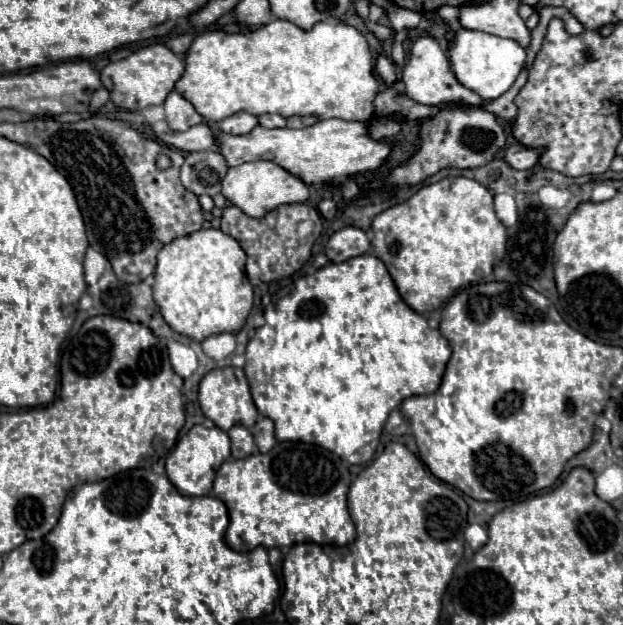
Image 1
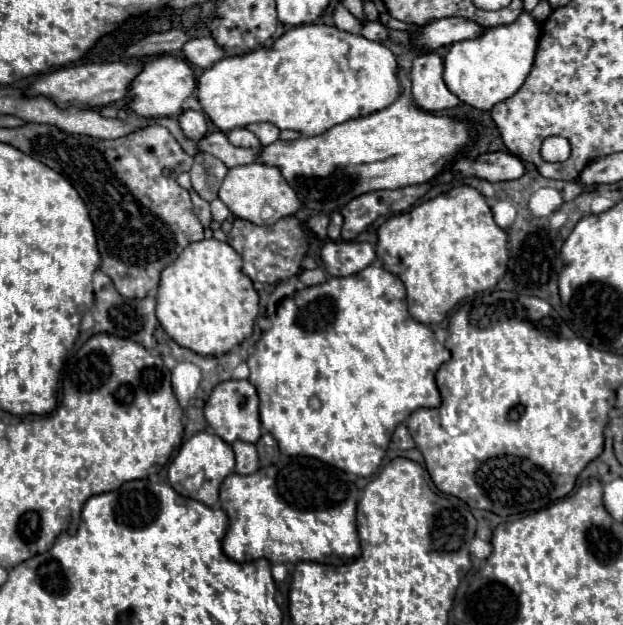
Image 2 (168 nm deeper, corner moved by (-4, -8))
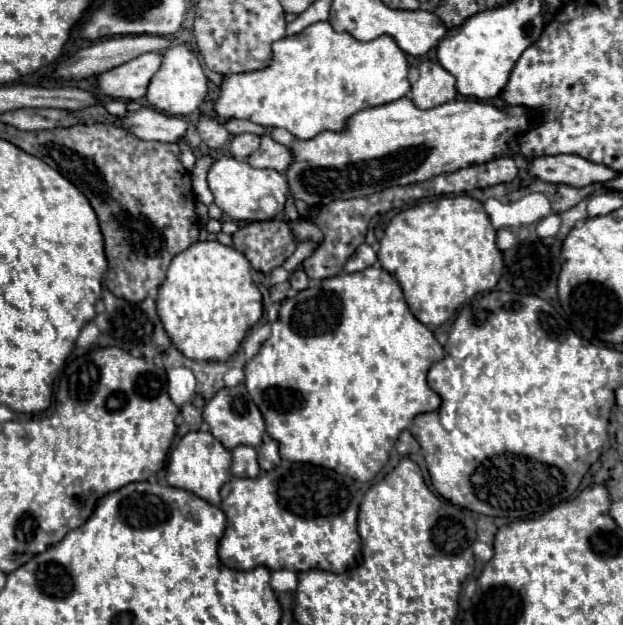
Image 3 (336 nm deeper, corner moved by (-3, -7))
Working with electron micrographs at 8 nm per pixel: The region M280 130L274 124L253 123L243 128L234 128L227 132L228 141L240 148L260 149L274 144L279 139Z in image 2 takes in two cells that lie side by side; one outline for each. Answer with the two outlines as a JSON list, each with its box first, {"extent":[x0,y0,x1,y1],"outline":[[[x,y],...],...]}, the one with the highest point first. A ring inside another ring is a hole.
[{"extent":[246,123,280,147],"outline":[[[253,123],[248,124],[246,128],[258,137],[258,140],[260,140],[262,143],[262,147],[274,144],[274,142],[276,142],[280,136],[280,130],[274,124]]]},{"extent":[227,127,262,150],"outline":[[[246,127],[230,130],[230,132],[227,132],[227,138],[228,141],[236,147],[253,148],[257,150],[262,147],[262,143],[258,140],[258,137]]]}]

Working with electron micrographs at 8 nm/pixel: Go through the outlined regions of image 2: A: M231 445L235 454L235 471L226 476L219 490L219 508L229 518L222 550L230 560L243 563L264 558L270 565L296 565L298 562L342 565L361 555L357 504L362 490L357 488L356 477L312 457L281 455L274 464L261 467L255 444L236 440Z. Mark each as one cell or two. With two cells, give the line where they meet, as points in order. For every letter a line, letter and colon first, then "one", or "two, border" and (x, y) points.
A: two, border (261, 467), (248, 474), (234, 471)

